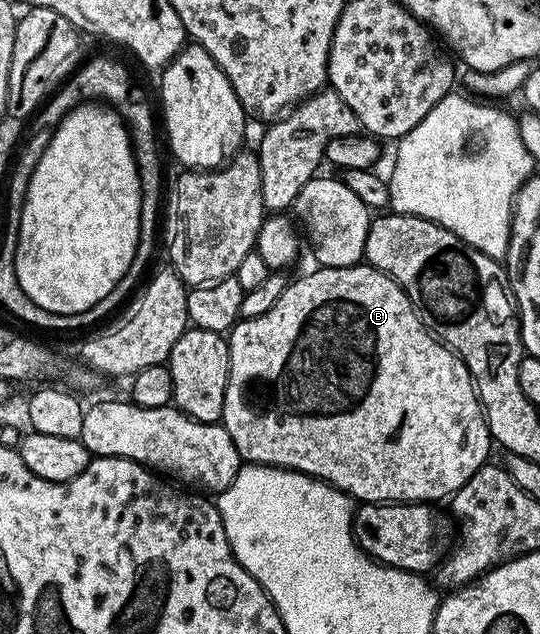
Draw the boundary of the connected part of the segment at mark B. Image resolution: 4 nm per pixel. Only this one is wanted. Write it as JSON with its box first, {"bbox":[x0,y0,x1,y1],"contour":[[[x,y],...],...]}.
{"bbox":[225,262,494,502],"contour":[[[361,262],[349,268],[322,268],[304,276],[301,280],[293,279],[288,289],[258,318],[240,320],[230,329],[228,342],[228,385],[226,386],[225,405],[236,404],[248,392],[248,384],[261,380],[272,384],[272,408],[256,416],[256,432],[248,432],[244,440],[252,448],[240,448],[241,461],[250,464],[268,464],[271,468],[288,468],[291,472],[304,472],[333,484],[339,492],[345,492],[356,502],[437,502],[447,501],[479,468],[489,463],[488,451],[494,448],[494,441],[488,433],[488,423],[484,410],[480,406],[480,396],[476,393],[476,383],[472,380],[470,370],[449,348],[443,340],[430,331],[429,325],[421,320],[408,301],[408,295],[400,289],[400,283],[393,280],[386,272]]]}

